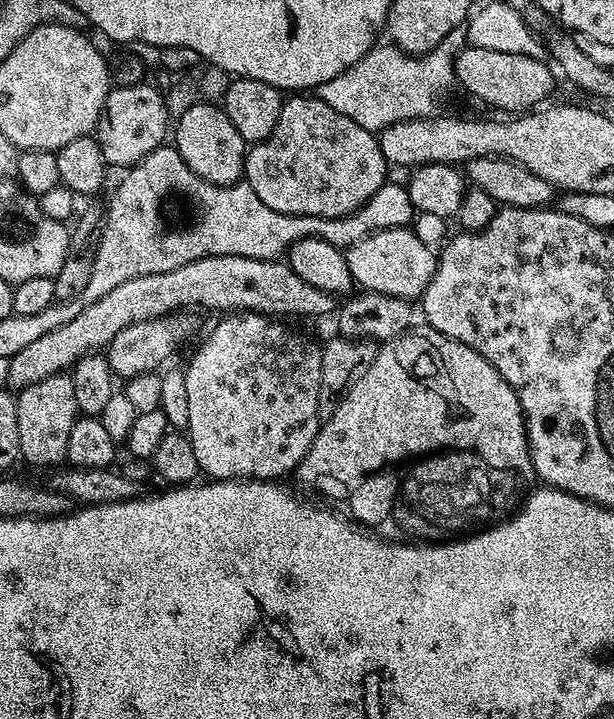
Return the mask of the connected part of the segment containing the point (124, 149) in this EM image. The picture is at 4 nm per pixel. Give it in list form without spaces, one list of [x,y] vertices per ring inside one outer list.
[[[143,82],[121,83],[108,93],[100,121],[94,133],[102,146],[102,154],[113,169],[127,170],[146,159],[155,148],[161,147],[170,136],[170,117],[161,89]]]

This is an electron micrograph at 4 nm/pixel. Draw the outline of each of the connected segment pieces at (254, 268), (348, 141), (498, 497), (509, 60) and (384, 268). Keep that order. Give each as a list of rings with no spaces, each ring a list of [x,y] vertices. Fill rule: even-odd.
[[[218,254],[217,256],[207,256],[198,258],[194,262],[186,262],[186,266],[178,266],[174,270],[166,270],[162,274],[142,274],[142,278],[130,278],[110,294],[102,294],[98,302],[86,306],[78,318],[70,318],[58,330],[50,330],[50,334],[37,338],[30,342],[30,346],[25,346],[18,350],[10,358],[10,378],[9,385],[13,389],[19,390],[38,382],[42,378],[50,378],[59,372],[67,373],[76,367],[76,363],[83,356],[91,356],[107,349],[108,344],[121,330],[126,330],[133,322],[152,320],[155,316],[167,316],[177,313],[179,310],[192,310],[197,304],[200,308],[217,308],[220,314],[235,314],[237,312],[259,312],[261,316],[271,316],[273,318],[288,318],[284,316],[328,316],[337,311],[338,300],[335,295],[318,286],[310,286],[306,278],[298,278],[294,270],[283,259],[279,260],[259,260],[258,258],[246,258],[238,254]]]
[[[292,94],[287,97],[278,114],[278,126],[268,138],[251,145],[244,157],[243,179],[270,206],[291,216],[342,218],[358,211],[388,179],[389,162],[382,154],[377,133],[363,129],[337,110],[312,94]]]
[[[413,326],[392,340],[383,341],[379,345],[374,362],[370,362],[367,370],[352,381],[347,391],[339,397],[336,406],[332,417],[329,420],[327,417],[321,423],[310,450],[306,450],[302,462],[294,469],[294,476],[300,479],[300,484],[306,491],[316,491],[321,496],[321,501],[331,502],[333,505],[341,504],[345,508],[343,511],[357,525],[371,530],[381,538],[396,538],[399,537],[396,536],[399,532],[405,532],[408,535],[405,537],[416,542],[447,542],[453,538],[475,534],[497,522],[509,519],[523,505],[533,487],[534,473],[528,449],[528,431],[524,411],[518,402],[518,394],[510,386],[510,382],[506,382],[506,378],[498,374],[495,366],[486,362],[486,358],[482,358],[482,354],[470,350],[470,346],[454,338],[446,338],[446,334],[438,330],[427,326]],[[472,452],[480,455],[480,461],[472,460]]]
[[[467,46],[456,58],[455,83],[464,87],[474,99],[492,108],[501,108],[504,111],[501,113],[524,114],[543,105],[556,84],[544,62],[543,59],[526,54],[502,54],[502,50]]]
[[[411,227],[387,228],[381,232],[369,232],[362,242],[354,242],[344,252],[350,266],[353,281],[363,291],[386,294],[409,302],[423,297],[426,286],[432,280],[438,259],[437,253],[424,240],[412,233]]]

